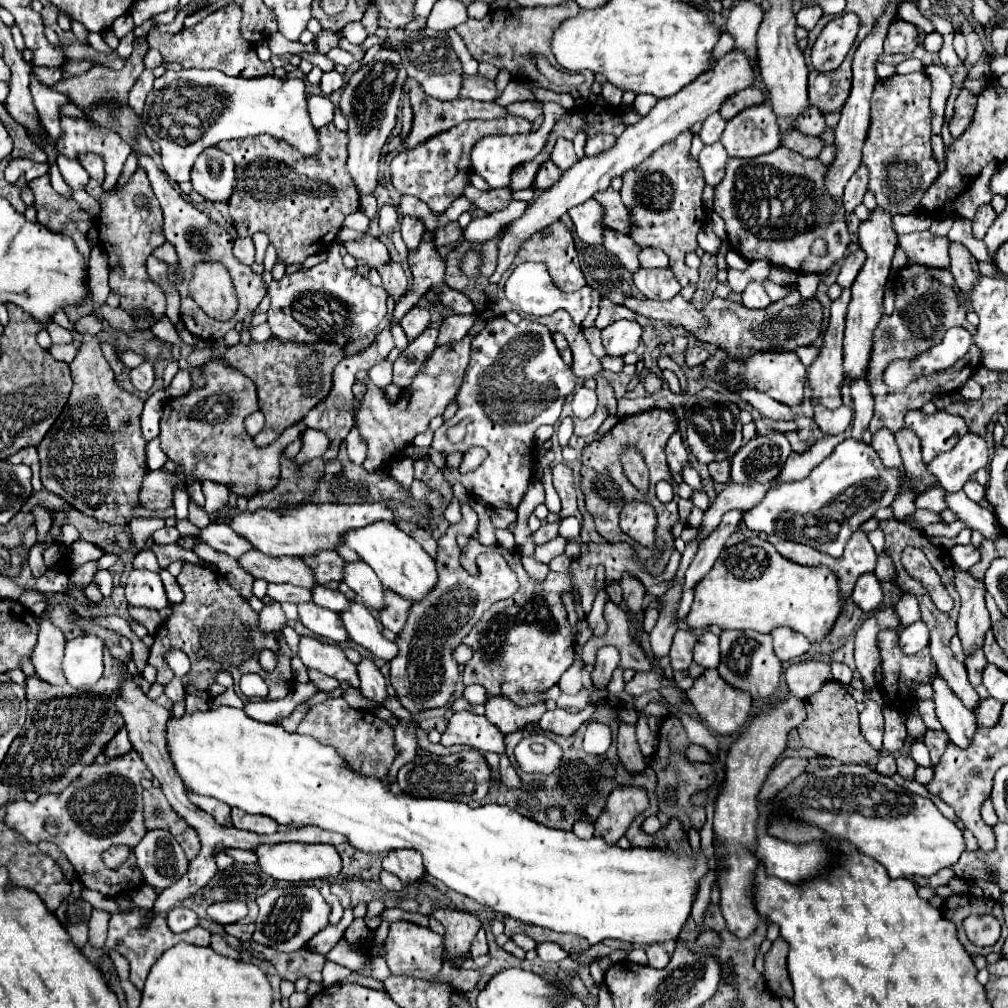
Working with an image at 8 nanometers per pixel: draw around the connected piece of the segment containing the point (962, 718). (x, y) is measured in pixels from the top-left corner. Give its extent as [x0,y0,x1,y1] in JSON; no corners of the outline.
[932,677,976,749]

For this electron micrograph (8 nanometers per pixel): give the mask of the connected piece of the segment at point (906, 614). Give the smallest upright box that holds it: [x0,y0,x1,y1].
[894,593,920,627]

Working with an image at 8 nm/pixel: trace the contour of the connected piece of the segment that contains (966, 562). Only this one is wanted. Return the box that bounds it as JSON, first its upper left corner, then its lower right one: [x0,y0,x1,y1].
[950,545,982,571]

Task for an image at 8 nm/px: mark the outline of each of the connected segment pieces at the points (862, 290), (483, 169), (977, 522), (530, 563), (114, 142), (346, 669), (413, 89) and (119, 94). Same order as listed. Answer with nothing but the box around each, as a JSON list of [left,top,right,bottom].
[[844,207,898,381],[472,103,564,189],[948,491,1000,539],[522,555,550,579],[58,119,132,189],[298,637,360,687],[404,77,508,149],[52,35,148,107]]

